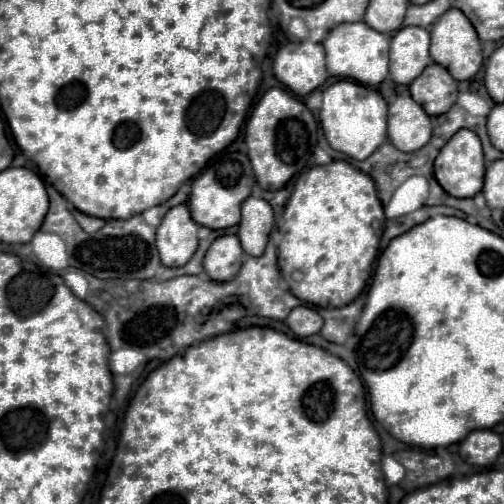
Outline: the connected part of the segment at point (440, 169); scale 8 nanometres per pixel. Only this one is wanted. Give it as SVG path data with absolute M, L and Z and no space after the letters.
M469 129L457 131L445 143L445 147L439 151L435 159L435 179L453 197L473 197L483 187L483 175L485 175L485 157L479 137Z

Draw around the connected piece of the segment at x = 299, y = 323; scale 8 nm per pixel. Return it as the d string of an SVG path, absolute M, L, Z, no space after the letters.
M299 305L287 315L285 323L297 337L309 337L313 333L319 333L319 329L323 327L323 317L315 309Z

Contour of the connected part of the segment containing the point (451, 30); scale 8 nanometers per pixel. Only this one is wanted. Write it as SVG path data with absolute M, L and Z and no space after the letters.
M449 9L445 11L431 29L431 57L435 63L447 67L451 71L451 77L457 81L471 79L483 65L483 55L481 55L481 41L475 33L475 27L471 21L459 11L459 9Z

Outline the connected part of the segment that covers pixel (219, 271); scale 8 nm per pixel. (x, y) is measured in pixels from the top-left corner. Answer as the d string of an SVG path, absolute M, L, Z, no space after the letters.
M235 235L217 237L203 257L203 269L215 283L225 283L233 279L241 267L243 249Z

